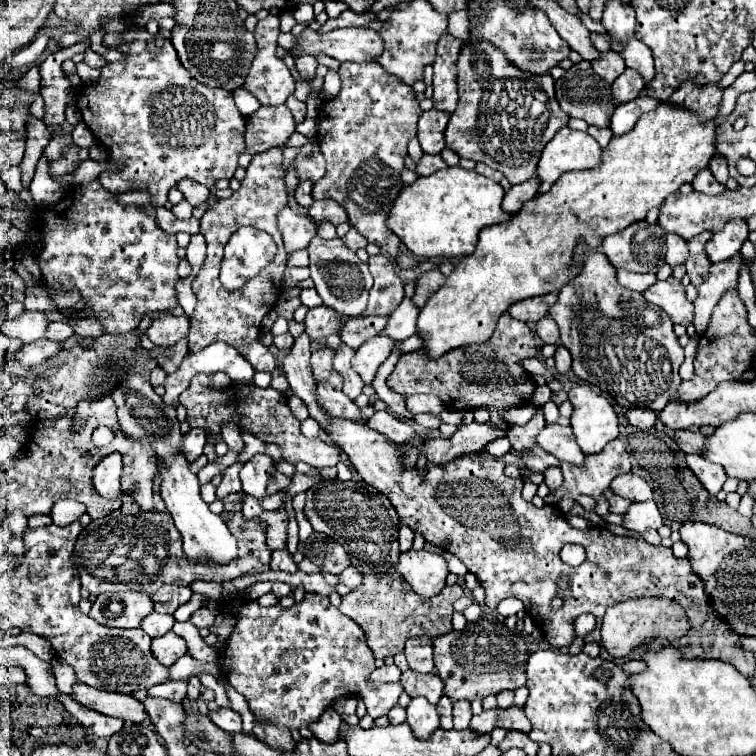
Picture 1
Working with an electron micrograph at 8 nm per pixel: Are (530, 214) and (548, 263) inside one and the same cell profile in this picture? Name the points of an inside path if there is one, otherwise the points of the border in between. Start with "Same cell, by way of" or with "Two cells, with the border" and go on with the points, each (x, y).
Same cell, by way of (534, 241)

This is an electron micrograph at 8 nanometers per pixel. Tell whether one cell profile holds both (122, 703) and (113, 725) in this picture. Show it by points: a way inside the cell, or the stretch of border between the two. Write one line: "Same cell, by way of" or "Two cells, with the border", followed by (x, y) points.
Two cells, with the border (71, 696), (80, 704), (89, 706), (96, 710), (96, 712), (100, 712), (100, 714), (124, 721)

